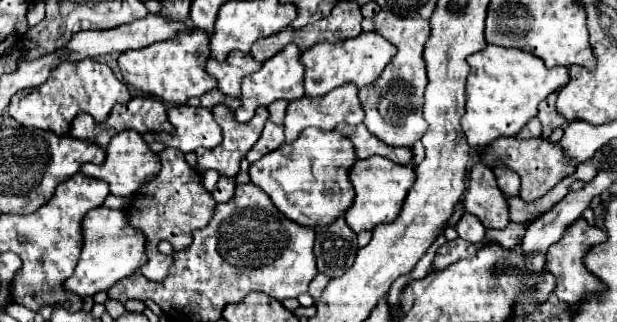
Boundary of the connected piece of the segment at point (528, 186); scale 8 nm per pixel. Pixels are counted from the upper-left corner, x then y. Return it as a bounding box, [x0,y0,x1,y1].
[481,138,575,202]

